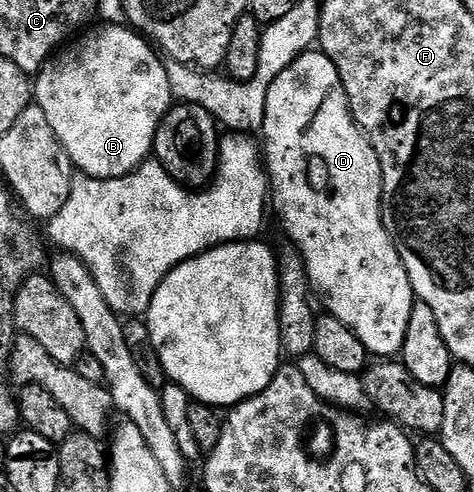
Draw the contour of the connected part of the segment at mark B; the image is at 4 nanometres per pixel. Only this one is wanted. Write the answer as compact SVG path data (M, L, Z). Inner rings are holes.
M124 24L99 25L98 29L90 28L82 32L76 40L66 44L56 56L45 62L35 77L35 104L41 108L43 115L47 115L51 131L55 131L74 166L86 177L106 181L125 177L153 153L157 128L174 100L165 70L166 62L159 56L158 50L142 34Z

